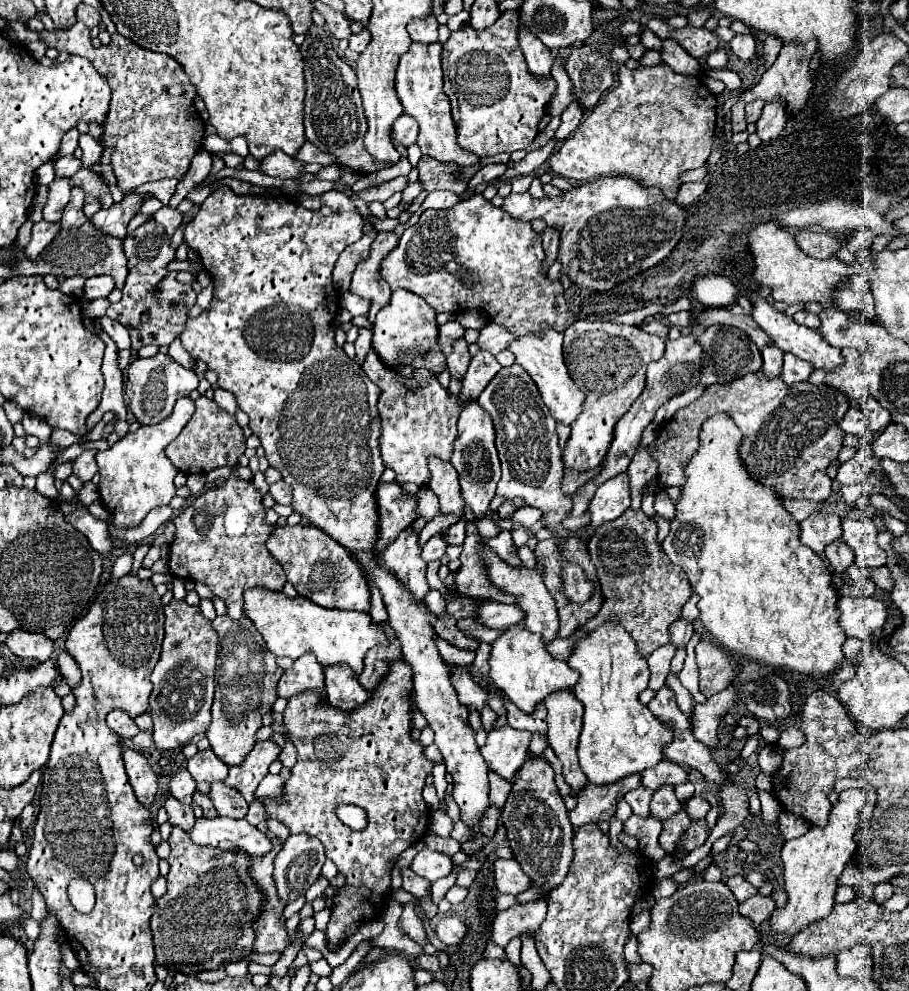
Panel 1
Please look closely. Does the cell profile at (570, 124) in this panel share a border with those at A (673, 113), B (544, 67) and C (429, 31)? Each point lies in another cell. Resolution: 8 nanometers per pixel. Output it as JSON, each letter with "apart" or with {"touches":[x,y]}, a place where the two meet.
{"A":{"touches":[572,135]},"B":"apart","C":"apart"}

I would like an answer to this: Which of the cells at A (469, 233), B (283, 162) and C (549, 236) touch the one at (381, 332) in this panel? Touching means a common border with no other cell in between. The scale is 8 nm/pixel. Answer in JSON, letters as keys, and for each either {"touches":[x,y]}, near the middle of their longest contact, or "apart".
{"A":{"touches":[419,297]},"B":"apart","C":"apart"}

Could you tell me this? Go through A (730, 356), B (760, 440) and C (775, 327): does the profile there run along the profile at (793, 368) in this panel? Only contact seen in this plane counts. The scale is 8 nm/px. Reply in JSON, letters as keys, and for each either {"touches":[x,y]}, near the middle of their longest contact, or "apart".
{"A":"apart","B":{"touches":[792,383]},"C":{"touches":[802,358]}}

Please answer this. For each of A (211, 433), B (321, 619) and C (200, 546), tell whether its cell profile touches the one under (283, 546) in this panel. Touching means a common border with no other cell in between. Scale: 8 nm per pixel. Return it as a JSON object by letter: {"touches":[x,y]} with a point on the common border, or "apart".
{"A":"apart","B":{"touches":[331,608]},"C":{"touches":[273,556]}}

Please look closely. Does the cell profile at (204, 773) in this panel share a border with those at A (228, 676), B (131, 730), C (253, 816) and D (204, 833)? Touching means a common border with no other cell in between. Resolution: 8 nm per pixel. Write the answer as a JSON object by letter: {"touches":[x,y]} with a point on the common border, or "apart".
{"A":{"touches":[218,757]},"B":"apart","C":"apart","D":"apart"}

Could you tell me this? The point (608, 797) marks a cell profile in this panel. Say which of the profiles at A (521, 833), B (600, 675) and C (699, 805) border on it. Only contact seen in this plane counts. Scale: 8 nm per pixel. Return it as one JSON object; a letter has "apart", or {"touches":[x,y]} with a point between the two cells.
{"A":{"touches":[571,822]},"B":{"touches":[614,781]},"C":"apart"}

